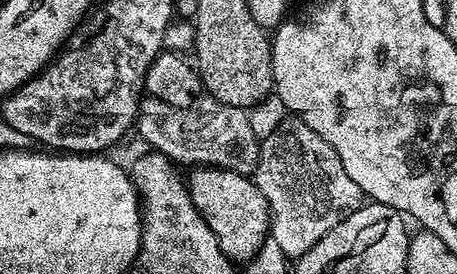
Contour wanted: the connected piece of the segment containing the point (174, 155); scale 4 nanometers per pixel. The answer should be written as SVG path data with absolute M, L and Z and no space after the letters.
M150 97L140 98L134 130L148 143L152 152L166 155L176 164L189 163L200 167L219 167L250 176L259 164L260 136L242 107L225 105L210 97L201 97L188 107L165 105Z

